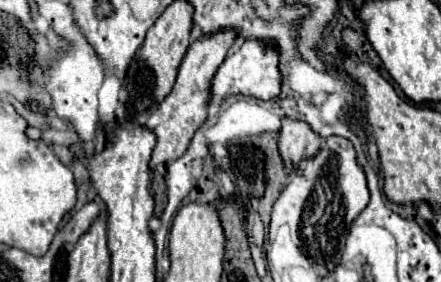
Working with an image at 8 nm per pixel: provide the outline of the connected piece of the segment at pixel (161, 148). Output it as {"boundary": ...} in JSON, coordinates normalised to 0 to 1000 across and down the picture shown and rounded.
{"boundary":[[[503,106],[481,128],[458,128],[440,142],[426,163],[426,184],[404,241],[404,277],[390,305],[390,326],[372,348],[367,369],[358,369],[349,390],[340,390],[327,411],[327,454],[354,475],[354,518],[345,532],[340,603],[349,603],[358,582],[390,574],[426,532],[426,504],[435,496],[440,468],[463,440],[472,404],[472,348],[476,348],[476,298],[494,248],[494,234],[508,220],[517,170],[535,142],[535,121],[526,106]]]}

